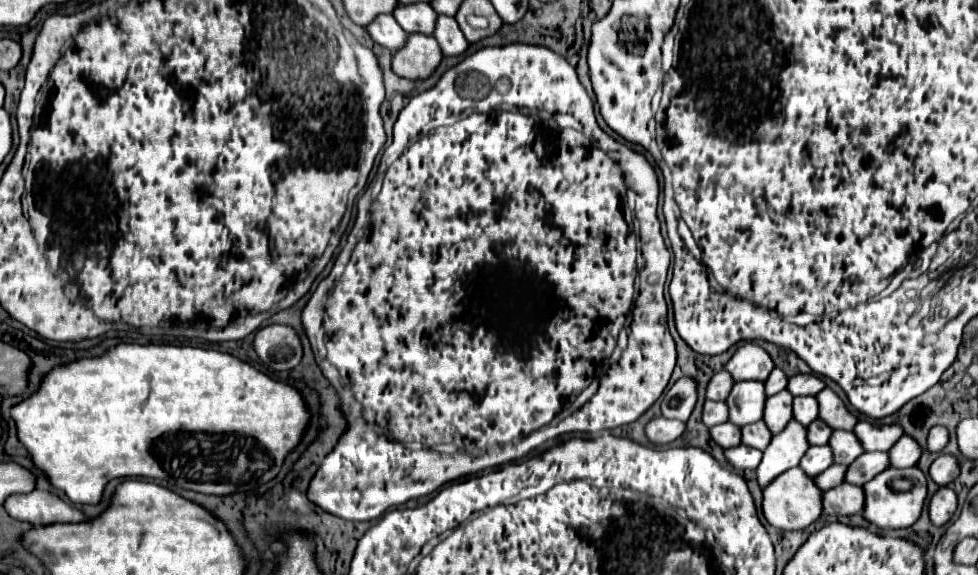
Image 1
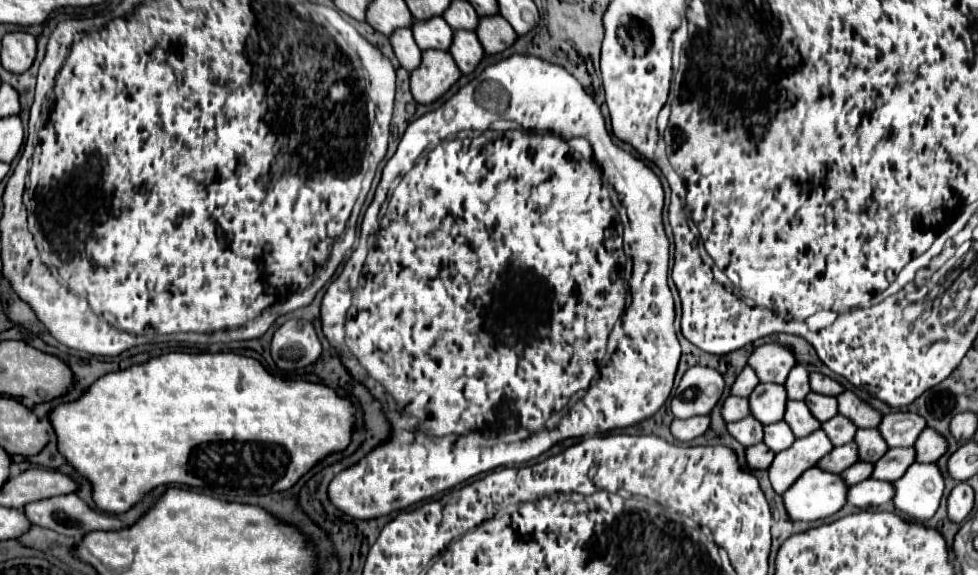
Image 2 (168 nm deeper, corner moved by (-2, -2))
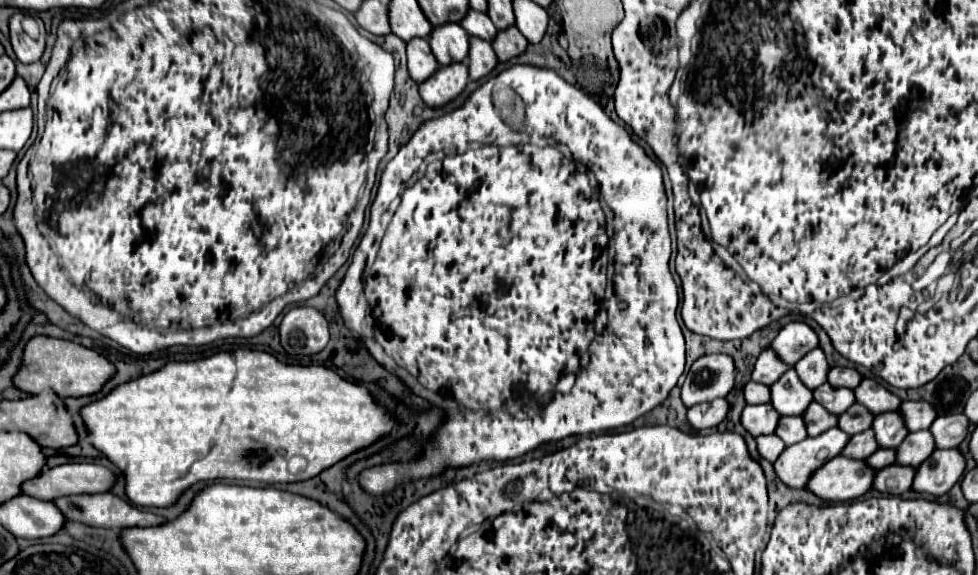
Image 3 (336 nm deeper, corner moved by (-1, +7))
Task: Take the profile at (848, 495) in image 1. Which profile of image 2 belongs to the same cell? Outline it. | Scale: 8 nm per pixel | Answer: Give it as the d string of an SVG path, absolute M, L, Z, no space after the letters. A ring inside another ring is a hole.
M869 478L865 482L859 482L857 486L851 486L847 502L867 510L867 508L879 508L893 500L893 482L881 482L875 478Z

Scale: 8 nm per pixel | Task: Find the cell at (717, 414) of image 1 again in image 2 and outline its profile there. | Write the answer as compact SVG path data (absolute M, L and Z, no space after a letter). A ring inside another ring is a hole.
M729 396L727 402L723 404L721 410L725 422L737 422L745 416L749 416L749 398L741 398L741 396Z

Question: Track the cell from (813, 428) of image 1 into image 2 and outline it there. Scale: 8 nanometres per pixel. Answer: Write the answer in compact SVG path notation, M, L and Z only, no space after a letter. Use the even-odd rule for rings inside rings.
M837 414L829 422L825 422L821 428L827 432L833 446L843 446L843 444L851 442L857 432L857 426L853 426L853 422L849 422L849 418L845 418L841 414Z

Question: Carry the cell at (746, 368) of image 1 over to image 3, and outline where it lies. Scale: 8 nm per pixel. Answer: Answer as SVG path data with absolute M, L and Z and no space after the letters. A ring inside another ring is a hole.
M792 321L784 325L770 345L776 357L780 357L780 361L788 367L794 367L814 347L818 347L818 337L802 321Z

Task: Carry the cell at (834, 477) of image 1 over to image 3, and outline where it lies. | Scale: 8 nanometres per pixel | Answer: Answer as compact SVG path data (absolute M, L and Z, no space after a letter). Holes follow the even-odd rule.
M876 449L868 459L864 459L868 463L868 467L872 465L872 469L882 469L886 465L894 463L894 449Z

